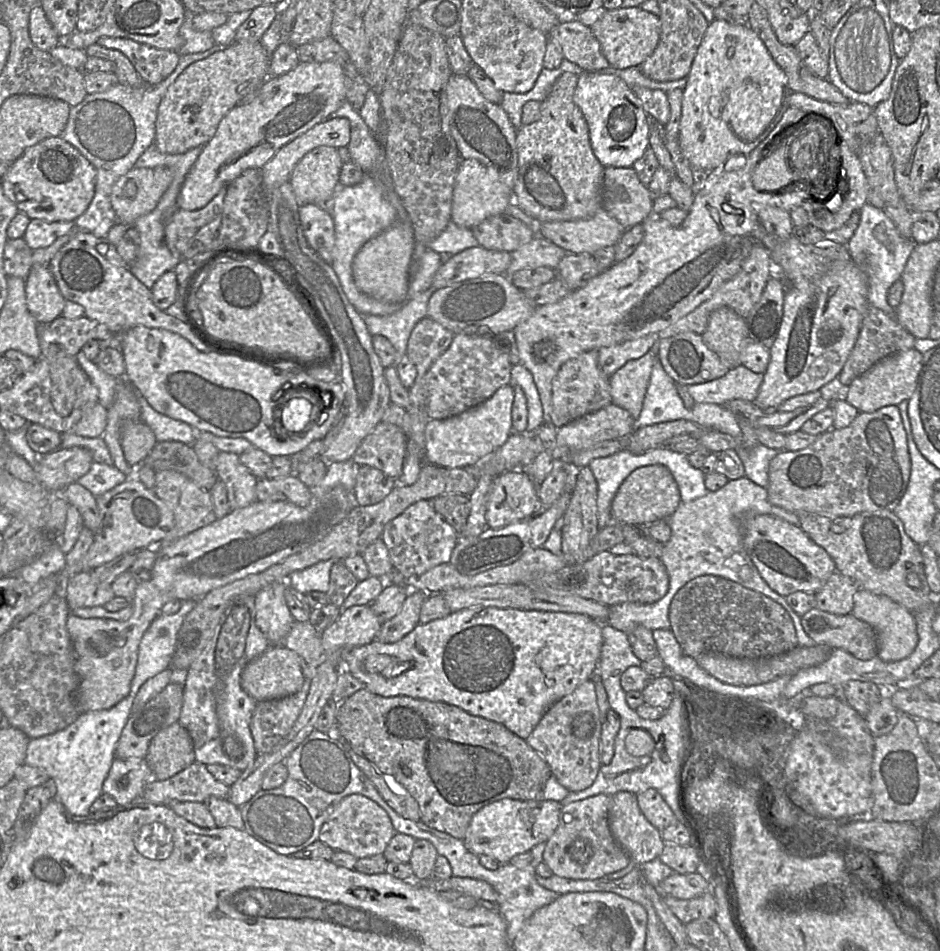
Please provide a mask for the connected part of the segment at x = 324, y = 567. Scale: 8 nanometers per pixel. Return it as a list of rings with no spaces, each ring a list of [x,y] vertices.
[[[342,560],[321,561],[304,570],[293,572],[287,578],[287,584],[303,594],[312,591],[326,593],[329,589],[330,570],[338,561]]]

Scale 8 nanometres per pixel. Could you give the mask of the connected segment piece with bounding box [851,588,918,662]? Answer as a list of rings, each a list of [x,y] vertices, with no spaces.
[[[859,588],[853,597],[852,615],[870,624],[877,635],[877,655],[886,662],[910,656],[918,643],[917,626],[913,613],[887,596]]]

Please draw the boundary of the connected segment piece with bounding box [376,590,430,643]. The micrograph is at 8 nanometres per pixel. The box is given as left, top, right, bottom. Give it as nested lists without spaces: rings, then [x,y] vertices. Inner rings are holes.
[[[410,590],[400,611],[382,623],[376,640],[395,643],[410,633],[419,624],[421,606],[429,595],[423,591]]]

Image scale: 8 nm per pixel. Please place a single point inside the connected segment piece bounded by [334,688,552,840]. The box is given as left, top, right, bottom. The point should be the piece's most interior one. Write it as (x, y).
(453, 763)

